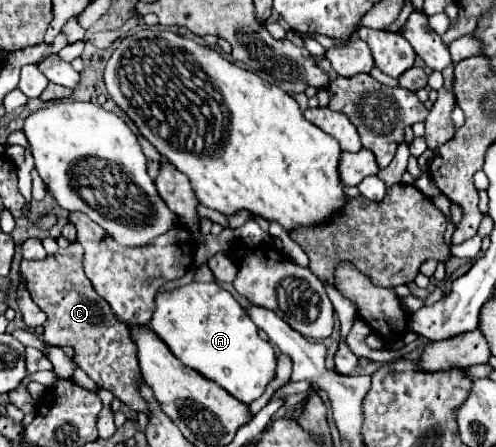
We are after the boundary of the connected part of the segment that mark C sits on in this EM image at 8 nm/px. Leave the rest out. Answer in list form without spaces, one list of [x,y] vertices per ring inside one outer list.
[[[72,243],[68,249],[60,249],[42,261],[22,261],[20,271],[32,301],[46,313],[44,343],[54,347],[72,347],[78,367],[102,389],[114,393],[124,405],[138,413],[146,413],[146,401],[138,395],[136,379],[140,365],[136,359],[136,343],[130,339],[130,331],[124,323],[118,323],[110,311],[110,305],[94,291],[82,269],[84,249],[80,243]]]

